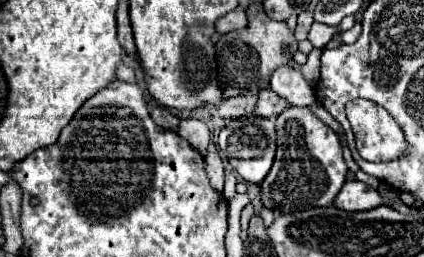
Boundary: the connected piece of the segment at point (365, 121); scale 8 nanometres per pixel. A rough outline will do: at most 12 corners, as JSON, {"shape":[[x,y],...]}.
{"shape":[[370,100],[346,104],[364,160],[406,154],[406,138],[386,109]]}

